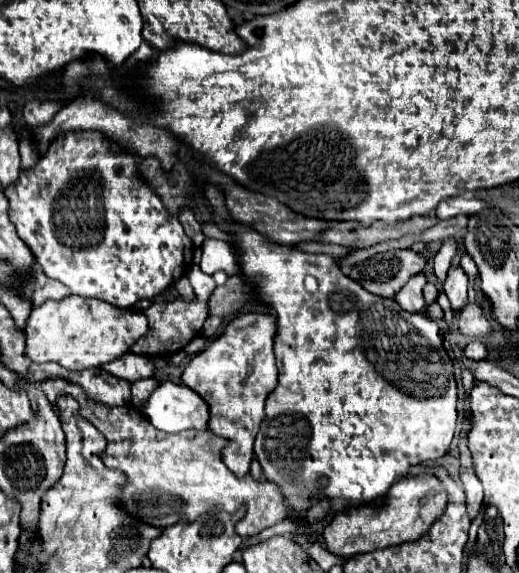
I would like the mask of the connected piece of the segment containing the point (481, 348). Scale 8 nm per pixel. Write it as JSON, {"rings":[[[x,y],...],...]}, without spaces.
{"rings":[[[473,340],[465,348],[465,358],[467,360],[483,360],[487,354],[487,346],[483,340]]]}

